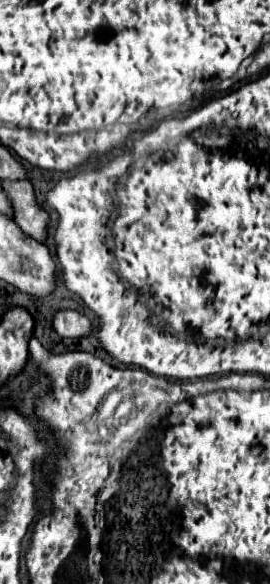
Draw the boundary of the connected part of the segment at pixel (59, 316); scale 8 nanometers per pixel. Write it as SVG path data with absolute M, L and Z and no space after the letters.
M59 311L53 317L53 327L61 337L69 339L83 339L93 333L93 325L89 317L81 315L79 311Z

